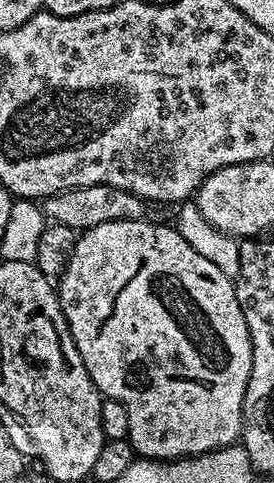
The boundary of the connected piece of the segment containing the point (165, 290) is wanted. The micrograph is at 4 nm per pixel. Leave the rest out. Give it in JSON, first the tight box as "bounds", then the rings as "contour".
{"bounds":[57,220,253,460],"contour":[[[113,220],[109,224],[97,224],[97,228],[89,228],[82,231],[76,237],[75,247],[69,256],[69,260],[65,264],[63,273],[57,279],[57,293],[59,295],[59,303],[63,309],[65,320],[69,324],[69,332],[73,336],[73,340],[77,344],[79,354],[83,358],[85,368],[89,372],[89,376],[93,380],[93,384],[99,389],[100,394],[104,398],[112,398],[121,404],[125,404],[125,408],[129,412],[129,432],[127,438],[130,439],[131,446],[134,453],[143,460],[174,460],[176,458],[189,458],[197,454],[207,454],[210,450],[220,450],[223,446],[233,446],[240,441],[243,433],[243,401],[245,400],[245,392],[249,384],[249,376],[253,368],[253,348],[251,347],[251,333],[249,332],[249,324],[245,324],[245,312],[241,312],[241,304],[237,300],[237,292],[235,291],[235,284],[233,278],[221,272],[216,264],[210,260],[205,260],[196,249],[191,248],[188,243],[178,234],[176,227],[169,224],[169,226],[158,226],[155,222],[147,222],[148,220]]]}

